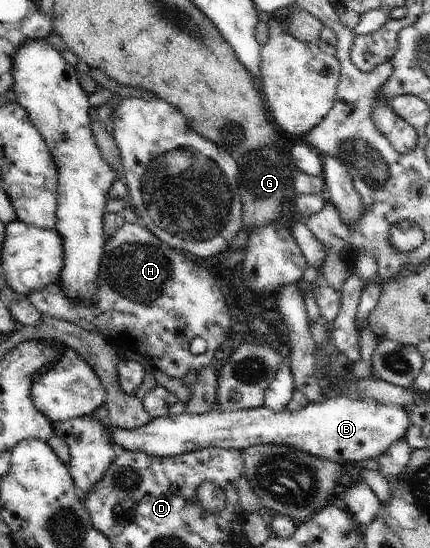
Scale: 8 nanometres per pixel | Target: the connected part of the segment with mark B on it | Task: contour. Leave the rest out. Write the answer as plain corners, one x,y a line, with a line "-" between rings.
329,395
321,404
307,405
300,411
289,413
273,412
265,406
256,409
239,409
236,411
211,410
202,415
181,413
166,417
151,419
147,424
136,429
125,430
119,427
109,427
110,439
116,450
143,451
159,458
176,457
185,453
198,451
207,447
221,447
224,449
245,450
255,445
287,445
292,449
306,452
316,457
330,460
343,465
344,463
357,463
358,461
376,459
386,451
397,439
404,439
409,426
409,415
403,407
369,403
351,399
345,395
337,398

